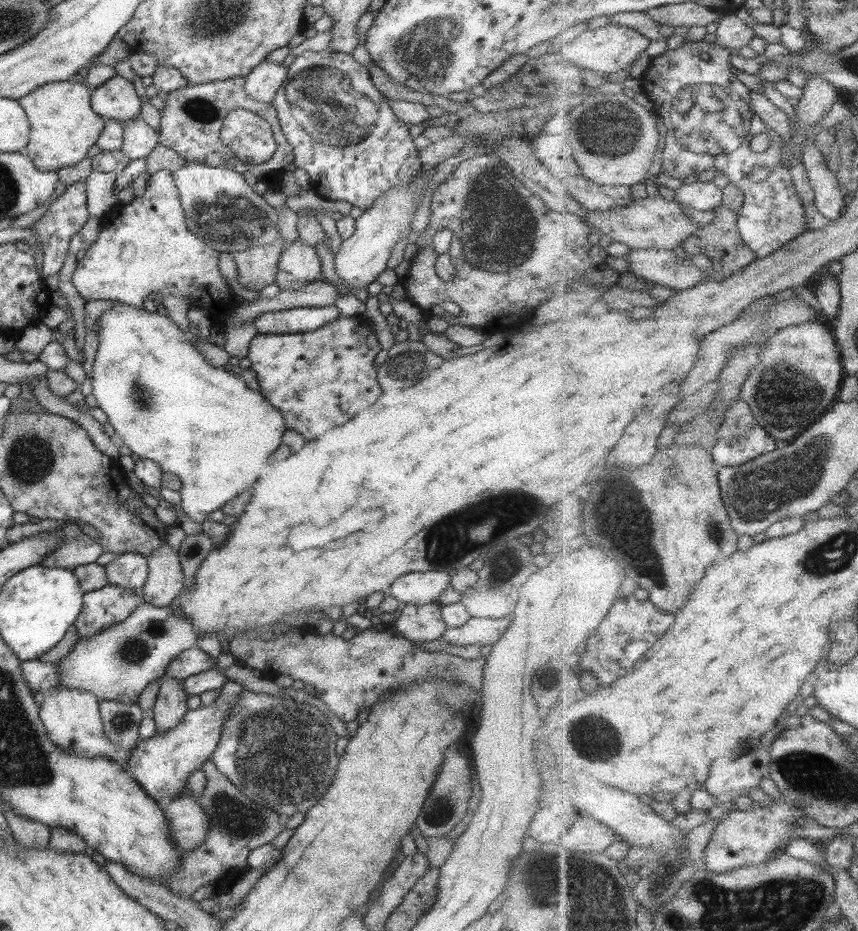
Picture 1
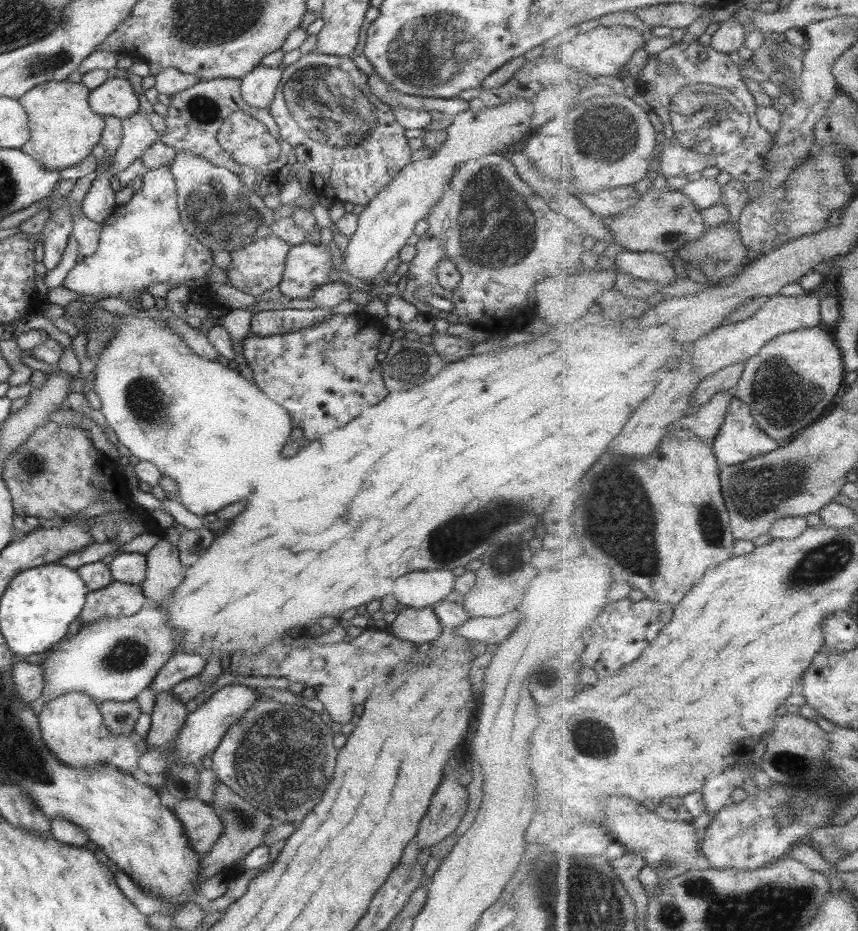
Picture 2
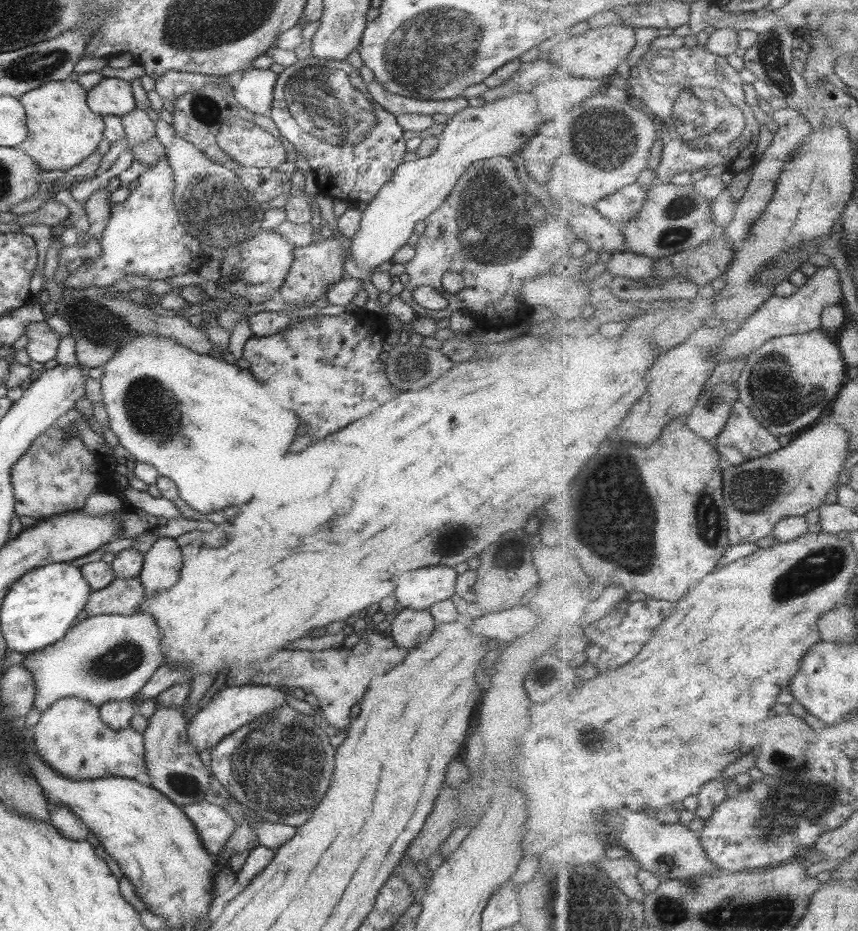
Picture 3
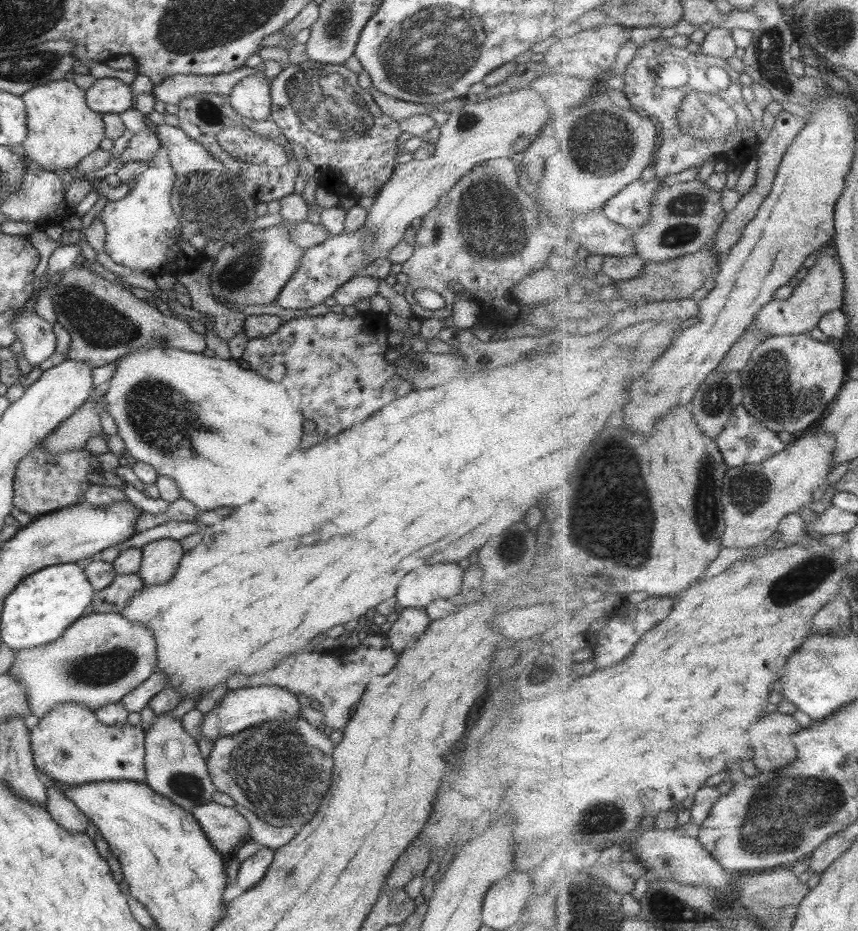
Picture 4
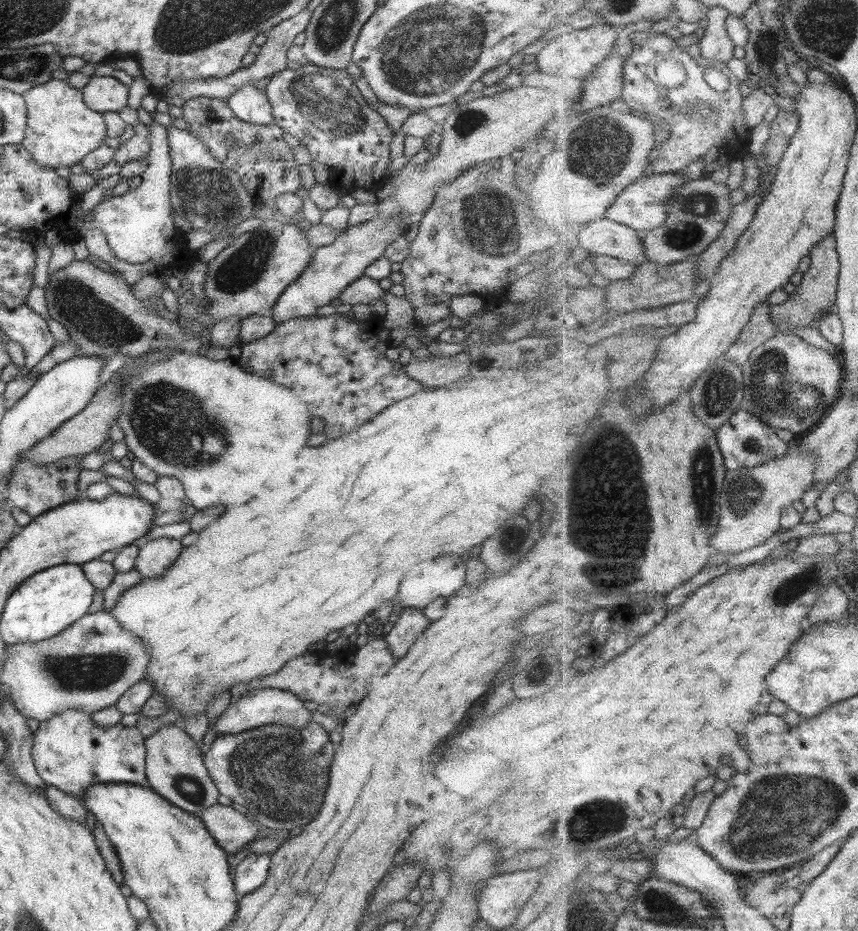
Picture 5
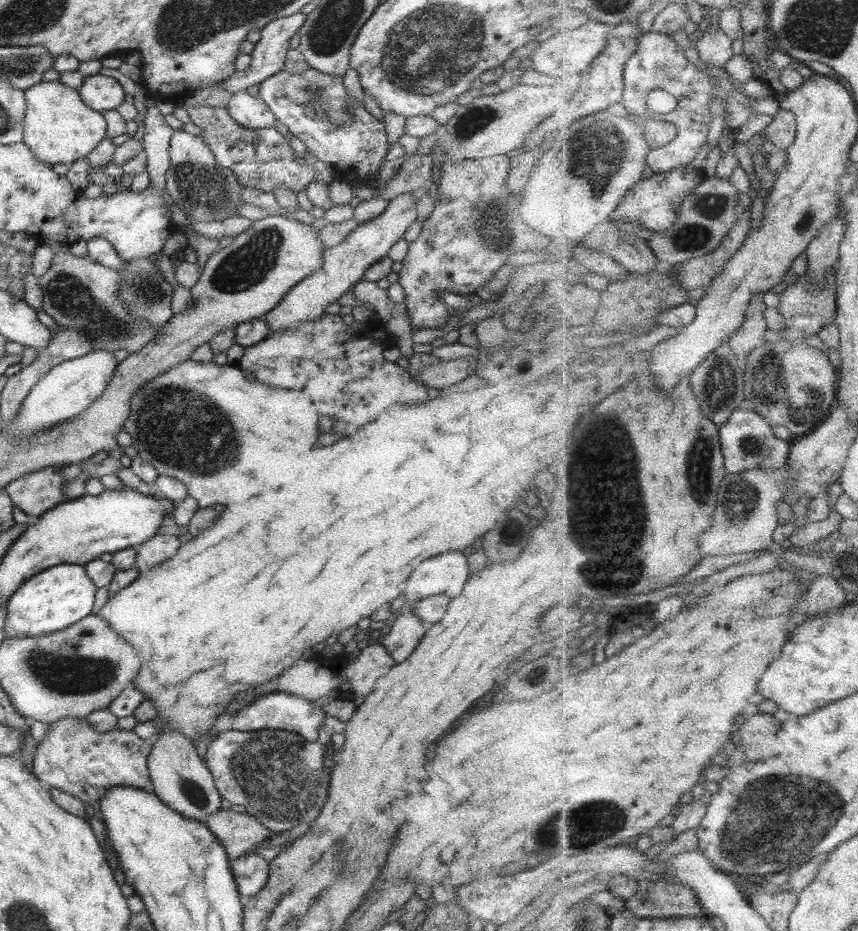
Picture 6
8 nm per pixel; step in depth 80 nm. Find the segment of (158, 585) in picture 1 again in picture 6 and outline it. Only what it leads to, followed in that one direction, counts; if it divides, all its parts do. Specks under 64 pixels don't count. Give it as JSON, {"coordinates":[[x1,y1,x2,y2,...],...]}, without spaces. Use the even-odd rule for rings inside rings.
{"coordinates":[[156,534,153,538,134,546,136,550,134,567,140,573,144,573,155,564,161,564,170,558,180,544,176,536]]}

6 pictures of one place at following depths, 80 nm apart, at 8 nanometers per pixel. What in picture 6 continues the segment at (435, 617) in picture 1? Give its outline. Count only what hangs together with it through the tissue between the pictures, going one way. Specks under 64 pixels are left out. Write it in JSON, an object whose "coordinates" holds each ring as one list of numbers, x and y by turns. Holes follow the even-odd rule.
{"coordinates":[[403,608,393,618,393,624,381,640,388,655,399,663,405,660,420,643,425,634,424,624,410,611]]}

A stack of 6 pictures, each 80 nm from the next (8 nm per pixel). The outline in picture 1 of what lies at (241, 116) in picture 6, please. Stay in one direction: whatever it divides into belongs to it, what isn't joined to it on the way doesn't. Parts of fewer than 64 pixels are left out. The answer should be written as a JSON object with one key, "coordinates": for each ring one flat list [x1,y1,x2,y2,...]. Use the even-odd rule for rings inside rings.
{"coordinates":[[264,59,244,76,245,95,255,102,271,102,285,80,286,68]]}

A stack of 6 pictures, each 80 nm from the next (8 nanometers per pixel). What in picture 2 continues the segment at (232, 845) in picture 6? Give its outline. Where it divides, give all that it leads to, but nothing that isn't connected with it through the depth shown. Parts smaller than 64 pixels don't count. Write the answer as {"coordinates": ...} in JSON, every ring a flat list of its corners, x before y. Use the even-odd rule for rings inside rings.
{"coordinates":[[198,799,181,800,171,808,181,822,189,846,198,854,205,854,221,835,221,820,207,803]]}

